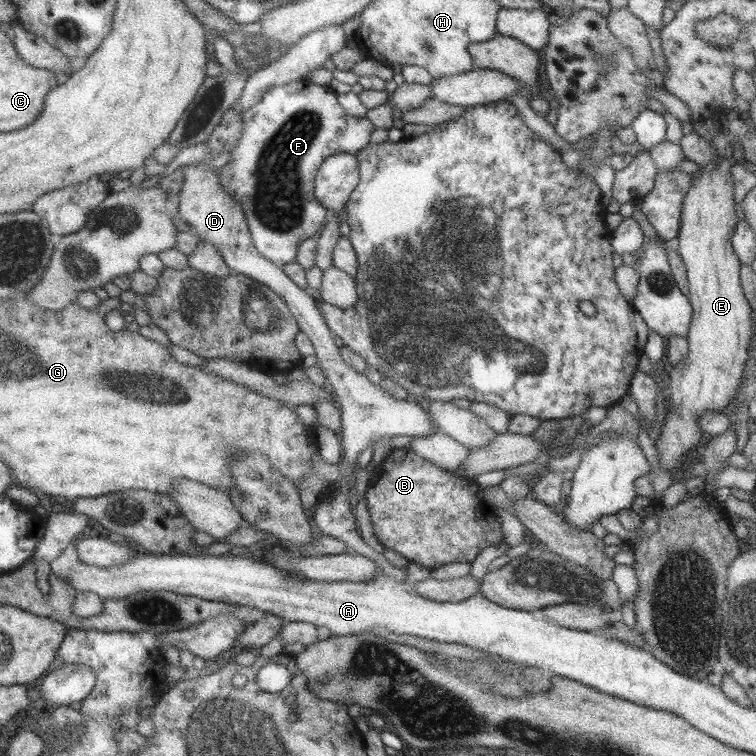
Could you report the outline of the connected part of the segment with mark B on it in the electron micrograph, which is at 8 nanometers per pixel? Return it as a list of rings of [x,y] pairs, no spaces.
[[[402,447],[393,449],[386,454],[386,457],[381,461],[381,464],[376,466],[376,470],[368,480],[364,499],[365,503],[367,503],[367,512],[369,513],[372,529],[377,540],[384,546],[384,548],[390,548],[397,554],[403,556],[408,562],[419,562],[423,568],[431,569],[452,562],[471,563],[475,556],[477,556],[477,553],[480,553],[485,547],[505,543],[499,522],[497,522],[496,508],[483,496],[482,487],[468,477],[459,476],[459,474],[455,474],[455,472],[446,471],[445,469],[431,464],[429,460],[425,460],[425,458],[421,458],[418,454],[411,452],[409,448]]]

